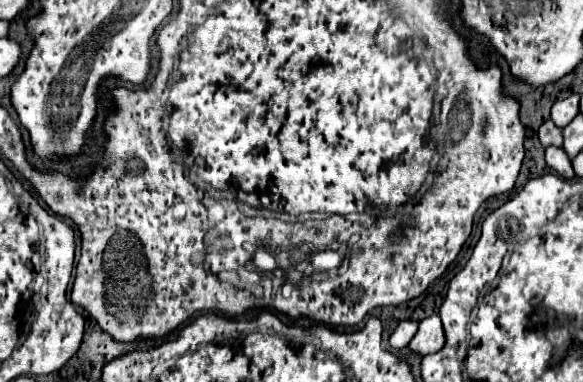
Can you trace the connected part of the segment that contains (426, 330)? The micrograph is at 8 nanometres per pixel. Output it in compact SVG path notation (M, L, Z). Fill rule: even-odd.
M438 314L424 318L418 326L416 336L408 344L408 348L418 356L428 356L432 352L438 352L442 346L444 346L444 330Z

